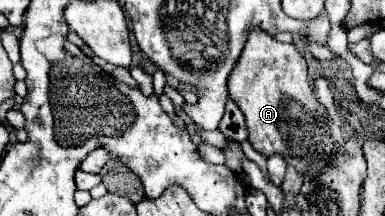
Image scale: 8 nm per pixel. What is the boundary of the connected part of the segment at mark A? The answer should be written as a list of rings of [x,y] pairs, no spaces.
[[[253,29],[249,33],[249,39],[245,43],[245,49],[241,57],[237,59],[229,79],[227,79],[227,91],[229,97],[237,103],[237,107],[245,115],[245,123],[249,129],[249,141],[251,145],[265,157],[269,155],[283,155],[285,161],[297,161],[297,169],[309,177],[311,173],[317,173],[317,169],[323,165],[323,157],[337,151],[337,145],[343,143],[343,139],[333,139],[325,117],[317,111],[319,101],[313,97],[313,91],[309,87],[309,75],[307,75],[307,63],[301,51],[295,43],[281,43],[263,29]]]

